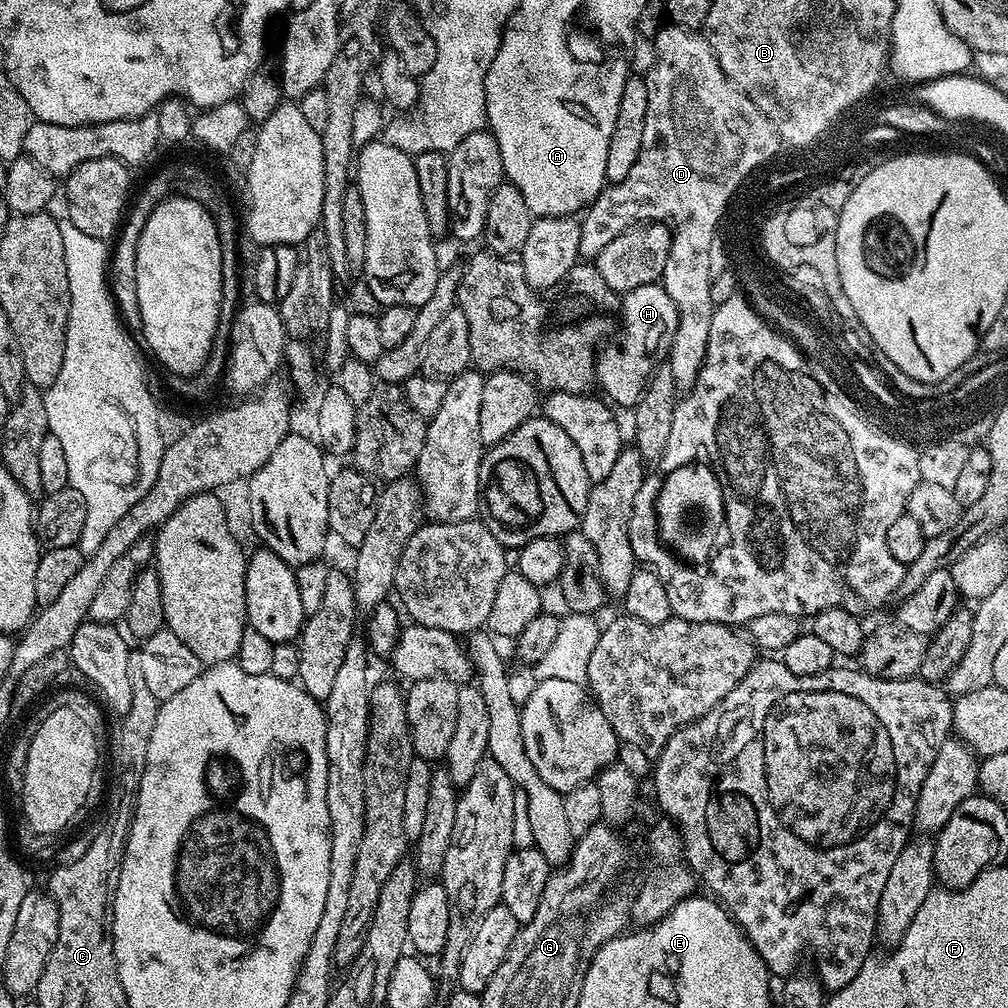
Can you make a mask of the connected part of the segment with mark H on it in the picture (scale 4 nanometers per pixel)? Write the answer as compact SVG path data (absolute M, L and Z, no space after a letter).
M663 283L638 286L623 293L618 313L620 341L617 344L605 343L596 357L596 384L613 405L621 404L627 410L635 409L644 387L652 379L653 371L657 367L656 359L669 355L672 335L675 334L679 321L680 315L674 306L674 298L666 294Z

